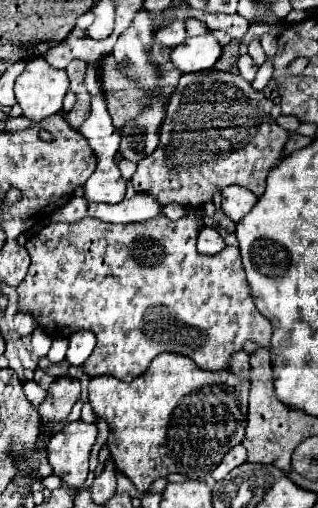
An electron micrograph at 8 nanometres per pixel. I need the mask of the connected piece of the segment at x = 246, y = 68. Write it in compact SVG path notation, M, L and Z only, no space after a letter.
M241 55L239 57L239 75L245 79L245 81L253 81L253 77L255 77L255 73L257 73L257 65L255 65L255 61L249 57L249 55Z

